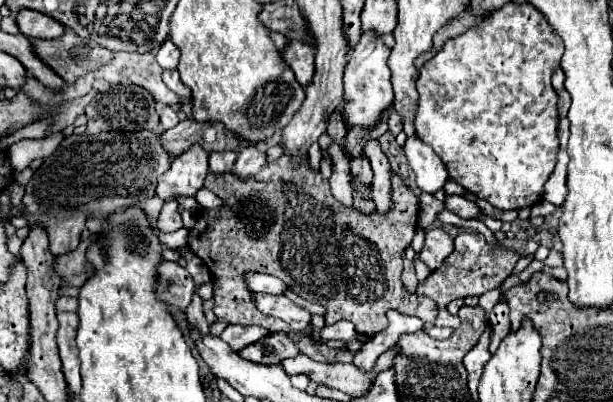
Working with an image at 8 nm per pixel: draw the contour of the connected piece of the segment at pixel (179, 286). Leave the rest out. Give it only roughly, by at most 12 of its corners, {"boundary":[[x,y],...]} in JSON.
{"boundary":[[159,262],[155,294],[185,310],[193,280],[177,262]]}

